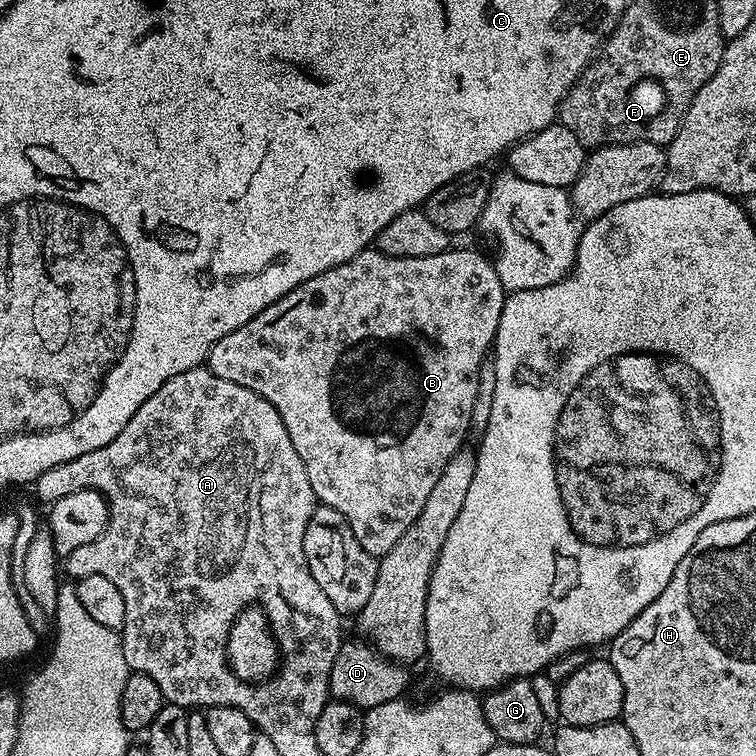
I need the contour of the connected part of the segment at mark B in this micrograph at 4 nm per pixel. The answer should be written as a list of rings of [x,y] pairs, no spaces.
[[[452,246],[442,254],[430,254],[430,258],[394,258],[390,254],[365,250],[350,258],[350,262],[342,262],[342,266],[334,266],[302,282],[290,290],[290,294],[278,298],[278,302],[266,306],[262,314],[250,318],[246,326],[238,326],[238,330],[230,330],[226,338],[218,338],[210,350],[206,367],[218,374],[218,378],[226,378],[226,382],[238,382],[238,386],[254,390],[254,394],[266,398],[266,402],[278,410],[290,434],[290,442],[294,442],[294,450],[298,450],[298,458],[302,458],[302,466],[306,466],[306,475],[310,477],[310,486],[314,486],[317,501],[338,510],[338,514],[346,518],[350,530],[354,530],[354,538],[362,542],[362,550],[379,558],[388,553],[390,546],[394,546],[410,526],[414,526],[414,518],[422,514],[430,489],[437,484],[442,470],[446,470],[446,462],[454,458],[458,449],[465,447],[467,440],[464,439],[470,436],[478,370],[496,343],[505,295],[502,282],[498,282],[495,263],[472,248]]]

